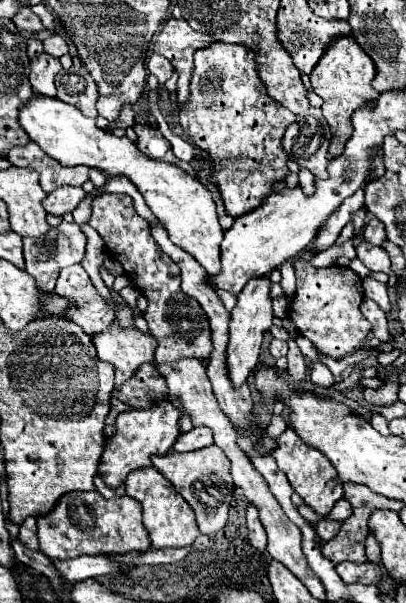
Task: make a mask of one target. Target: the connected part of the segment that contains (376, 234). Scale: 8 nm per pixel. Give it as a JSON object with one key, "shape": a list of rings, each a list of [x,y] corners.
{"shape":[[[370,218],[362,230],[362,236],[366,242],[370,244],[382,244],[382,240],[386,238],[386,232],[384,232],[384,226],[382,222],[378,222],[378,218]]]}

